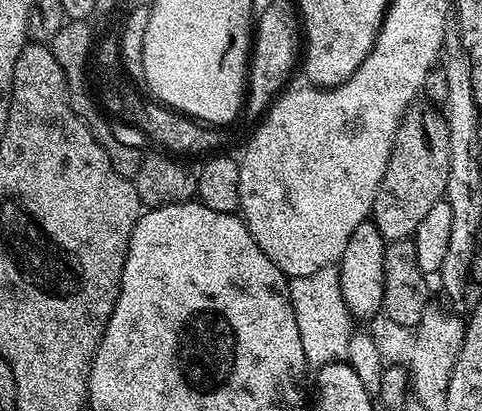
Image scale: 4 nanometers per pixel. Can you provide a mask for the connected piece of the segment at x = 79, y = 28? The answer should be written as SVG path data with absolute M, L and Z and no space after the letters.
M68 20L62 26L62 30L58 30L58 34L54 34L50 47L54 58L58 58L58 66L62 66L64 71L64 77L68 83L68 101L74 110L74 114L92 129L94 138L104 147L110 158L110 166L114 166L114 170L118 170L118 174L134 178L138 174L138 166L142 166L145 153L143 151L139 152L134 145L119 140L112 133L111 126L100 117L99 110L92 105L91 98L84 93L84 71L88 68L88 55L92 56L94 52L91 27L93 28L93 25L86 20Z

